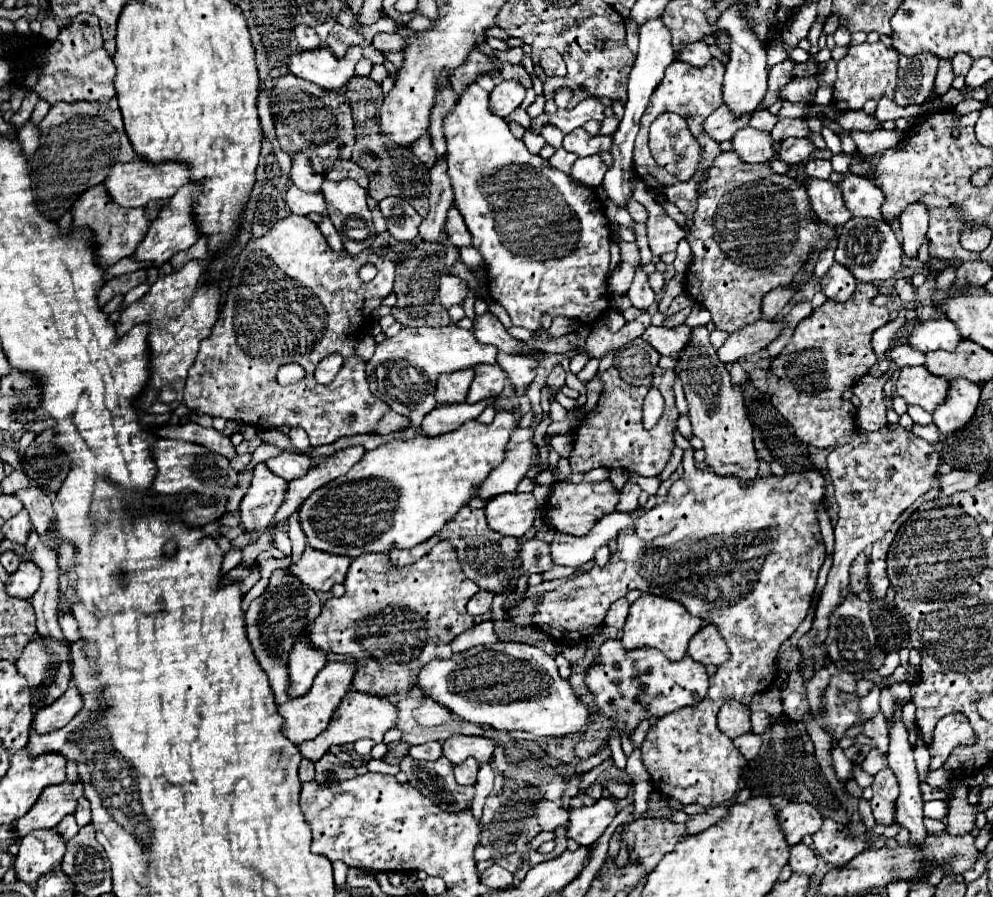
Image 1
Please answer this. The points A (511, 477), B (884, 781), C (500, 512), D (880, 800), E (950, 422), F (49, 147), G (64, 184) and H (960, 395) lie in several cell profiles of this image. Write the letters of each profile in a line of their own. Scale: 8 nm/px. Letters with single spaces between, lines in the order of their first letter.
A
B D
C
E H
F G

